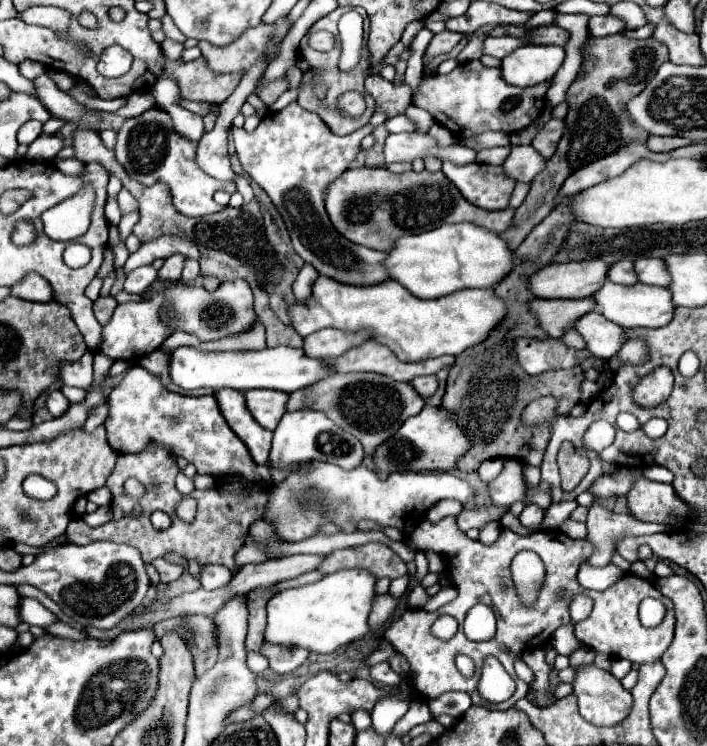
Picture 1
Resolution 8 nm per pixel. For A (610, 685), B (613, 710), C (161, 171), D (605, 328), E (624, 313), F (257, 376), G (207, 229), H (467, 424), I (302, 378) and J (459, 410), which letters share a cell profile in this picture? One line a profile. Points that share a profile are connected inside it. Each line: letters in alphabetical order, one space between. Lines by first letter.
A B
C
D
E
F I
G
H J

